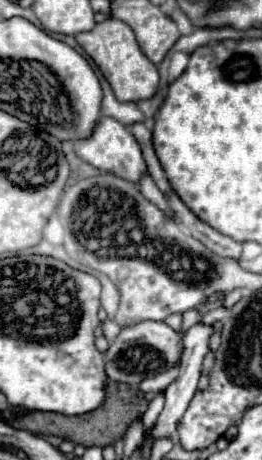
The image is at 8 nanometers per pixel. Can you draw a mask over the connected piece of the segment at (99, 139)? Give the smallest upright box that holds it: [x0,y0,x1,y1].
[73,116,147,184]

